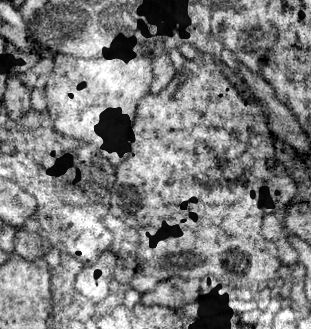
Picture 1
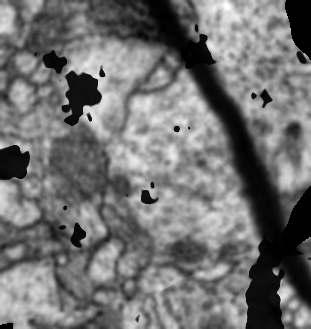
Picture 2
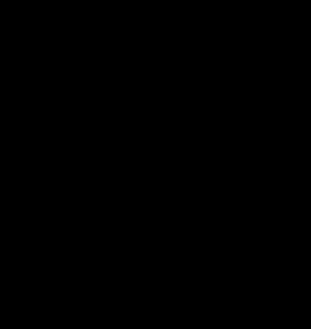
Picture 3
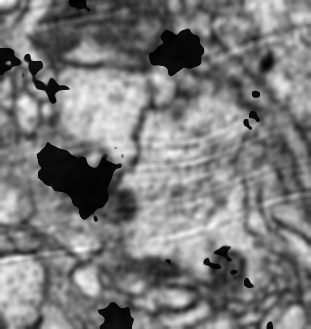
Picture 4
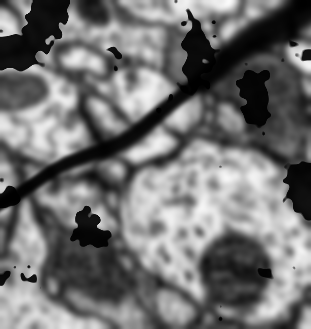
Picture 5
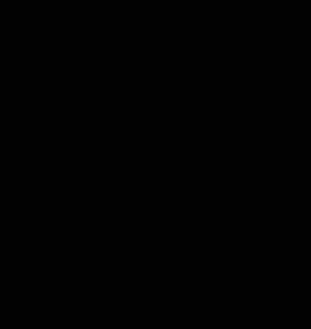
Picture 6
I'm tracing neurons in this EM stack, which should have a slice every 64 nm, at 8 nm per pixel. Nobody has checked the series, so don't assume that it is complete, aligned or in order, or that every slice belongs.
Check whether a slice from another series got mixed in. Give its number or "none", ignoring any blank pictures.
5

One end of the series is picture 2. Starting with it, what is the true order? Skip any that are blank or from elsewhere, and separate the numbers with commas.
2, 1, 4

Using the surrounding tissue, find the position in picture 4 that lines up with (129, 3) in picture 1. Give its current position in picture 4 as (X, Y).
(114, 12)

